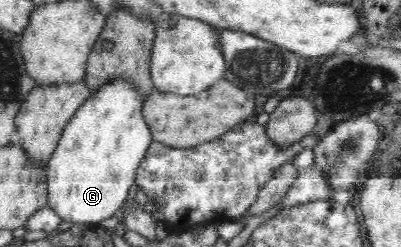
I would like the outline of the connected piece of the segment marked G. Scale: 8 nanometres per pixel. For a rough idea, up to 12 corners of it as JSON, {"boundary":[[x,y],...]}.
{"boundary":[[128,76],[95,89],[45,168],[70,224],[121,208],[153,141]]}

